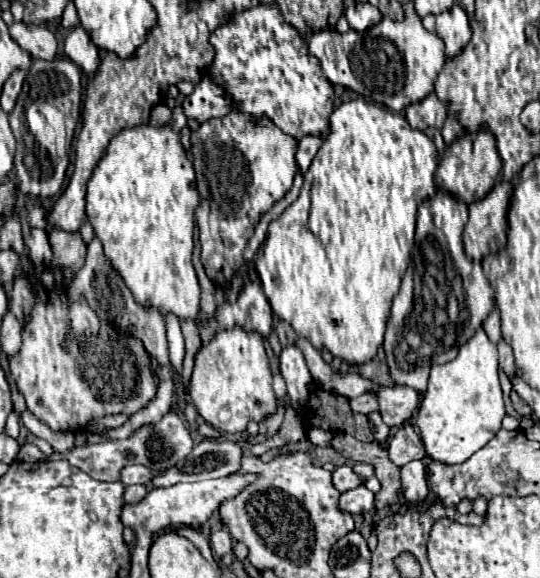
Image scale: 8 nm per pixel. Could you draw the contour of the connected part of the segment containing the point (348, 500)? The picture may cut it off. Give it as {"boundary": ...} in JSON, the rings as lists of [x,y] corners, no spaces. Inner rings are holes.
{"boundary":[[[363,484],[343,492],[339,496],[339,504],[341,512],[349,512],[349,514],[363,514],[363,512],[371,512],[373,510],[373,492],[367,490]]]}

